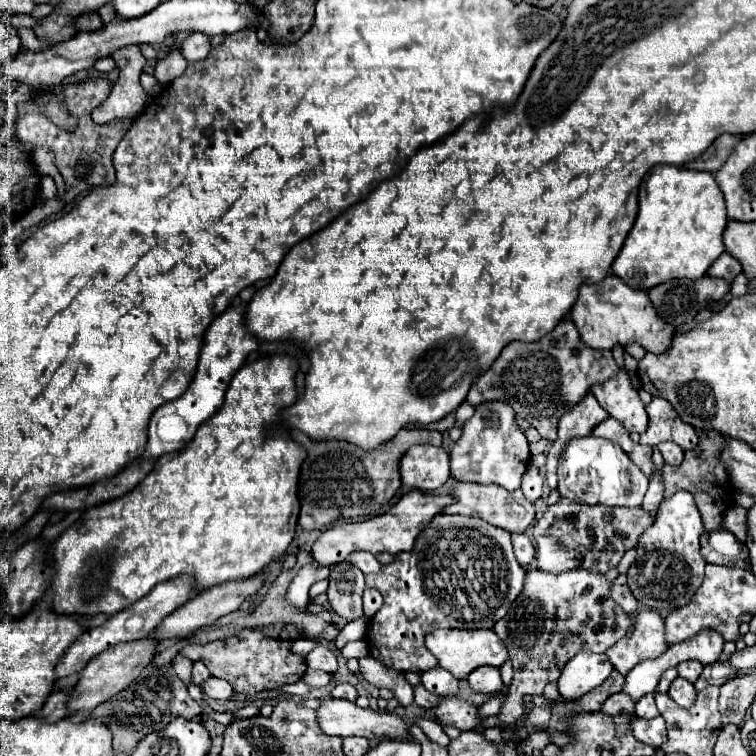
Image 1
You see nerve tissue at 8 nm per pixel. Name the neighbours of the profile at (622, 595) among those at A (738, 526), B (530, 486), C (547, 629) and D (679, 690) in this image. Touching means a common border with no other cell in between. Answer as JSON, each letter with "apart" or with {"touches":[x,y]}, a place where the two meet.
{"A":"apart","B":"apart","C":{"touches":[616,602]},"D":"apart"}

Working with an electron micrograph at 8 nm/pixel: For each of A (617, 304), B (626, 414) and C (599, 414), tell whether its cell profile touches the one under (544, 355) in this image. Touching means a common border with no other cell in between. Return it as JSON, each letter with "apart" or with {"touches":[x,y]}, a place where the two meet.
{"A":{"touches":[582,340]},"B":{"touches":[605,381]},"C":{"touches":[565,413]}}

